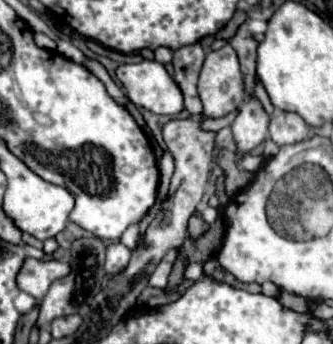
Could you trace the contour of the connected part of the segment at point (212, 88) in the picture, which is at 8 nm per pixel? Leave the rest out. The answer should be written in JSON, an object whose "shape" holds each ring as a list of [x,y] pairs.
{"shape":[[[229,42],[221,50],[211,50],[205,56],[199,74],[199,96],[209,118],[227,116],[245,96],[237,52]]]}

